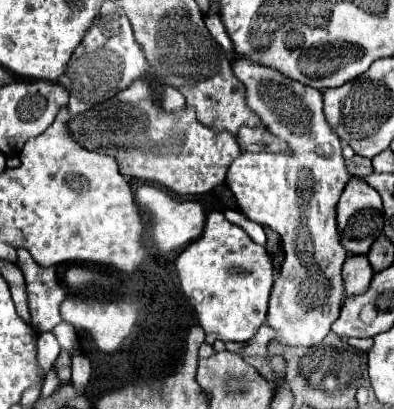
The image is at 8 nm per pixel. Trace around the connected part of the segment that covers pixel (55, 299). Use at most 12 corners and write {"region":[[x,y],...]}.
{"region":[[18,251],[32,327],[52,331],[66,299],[56,271]]}

